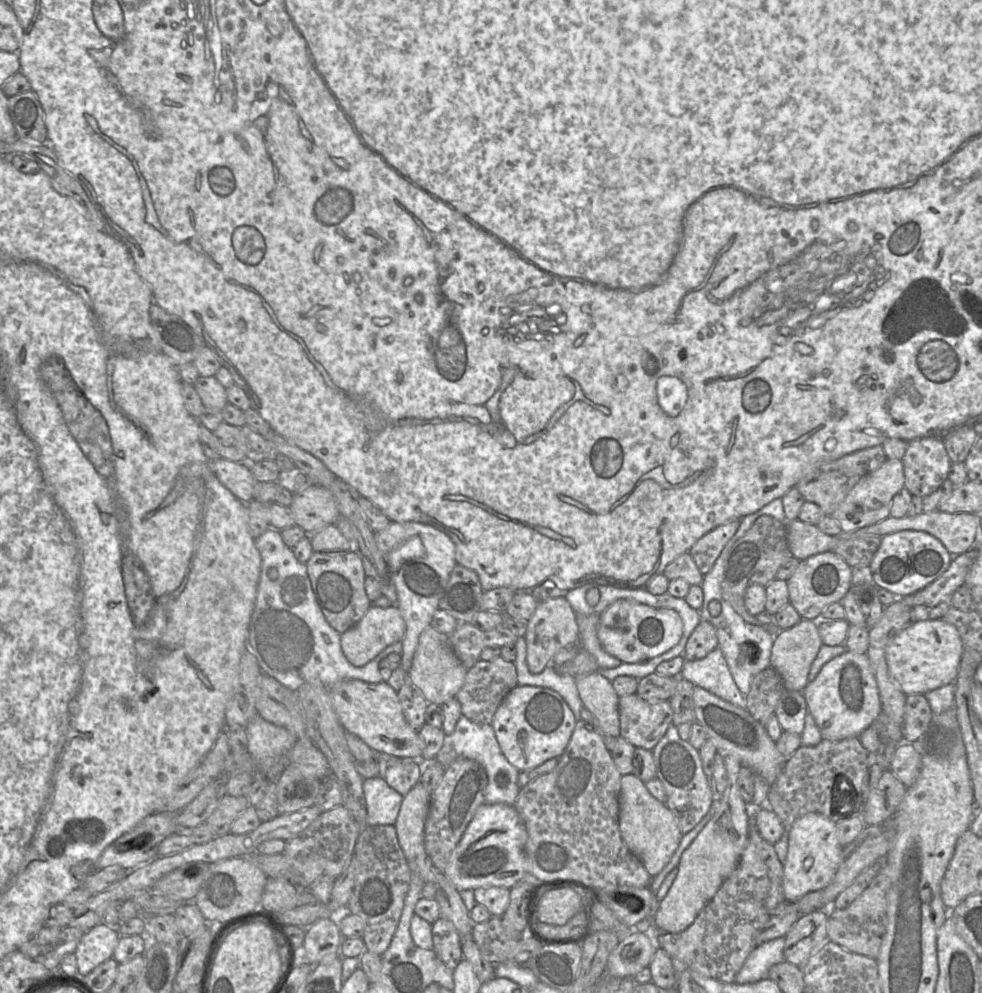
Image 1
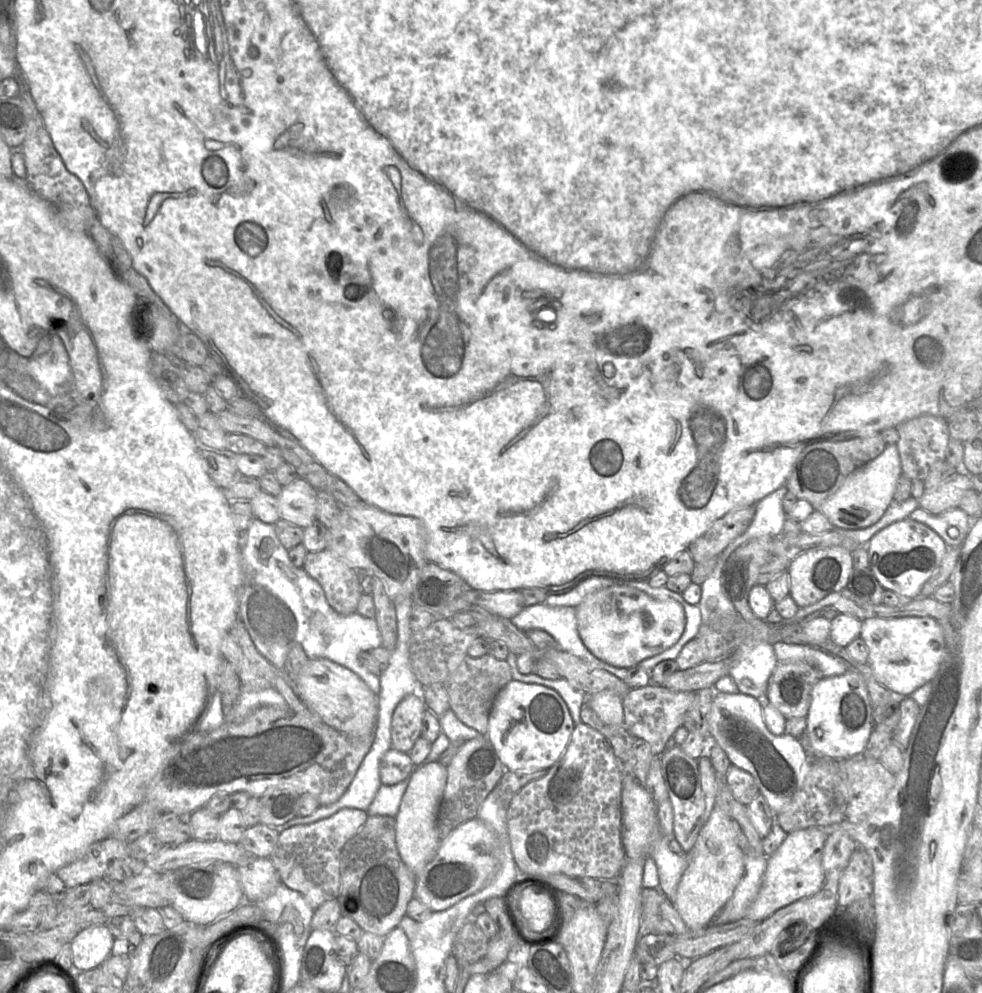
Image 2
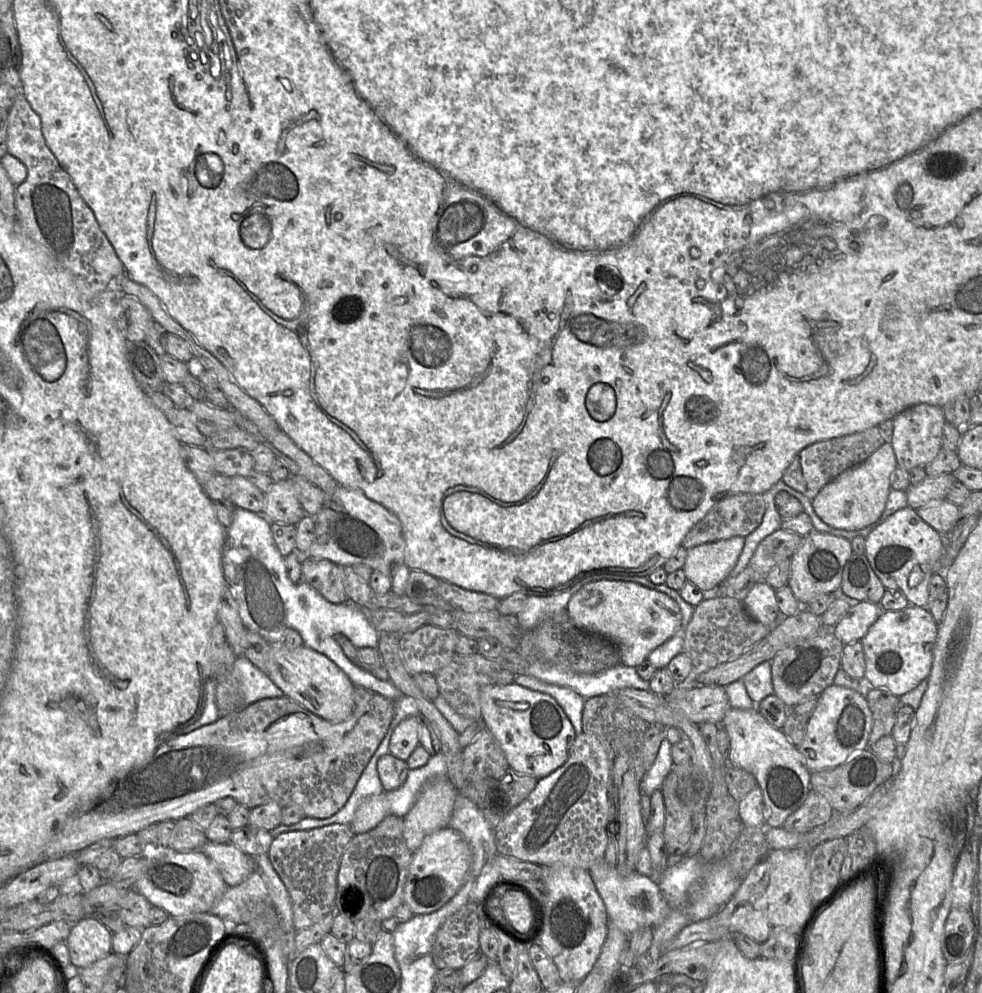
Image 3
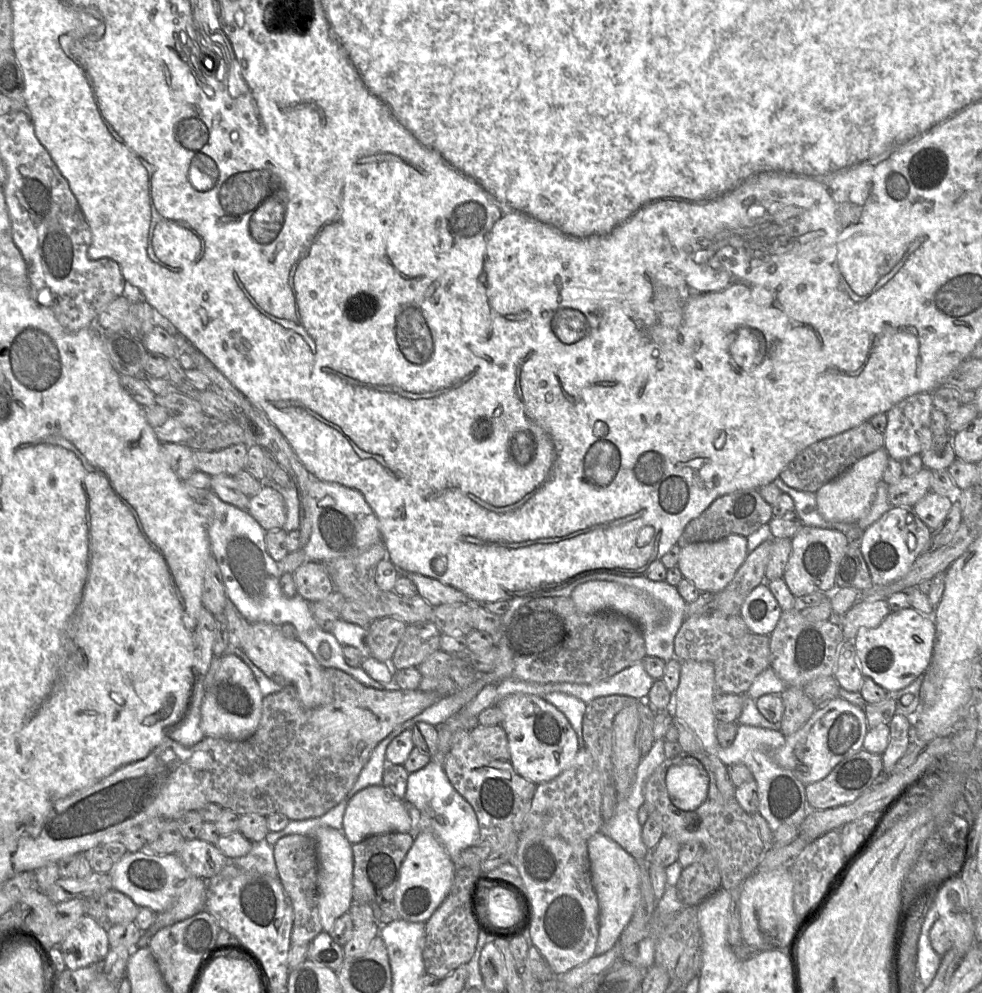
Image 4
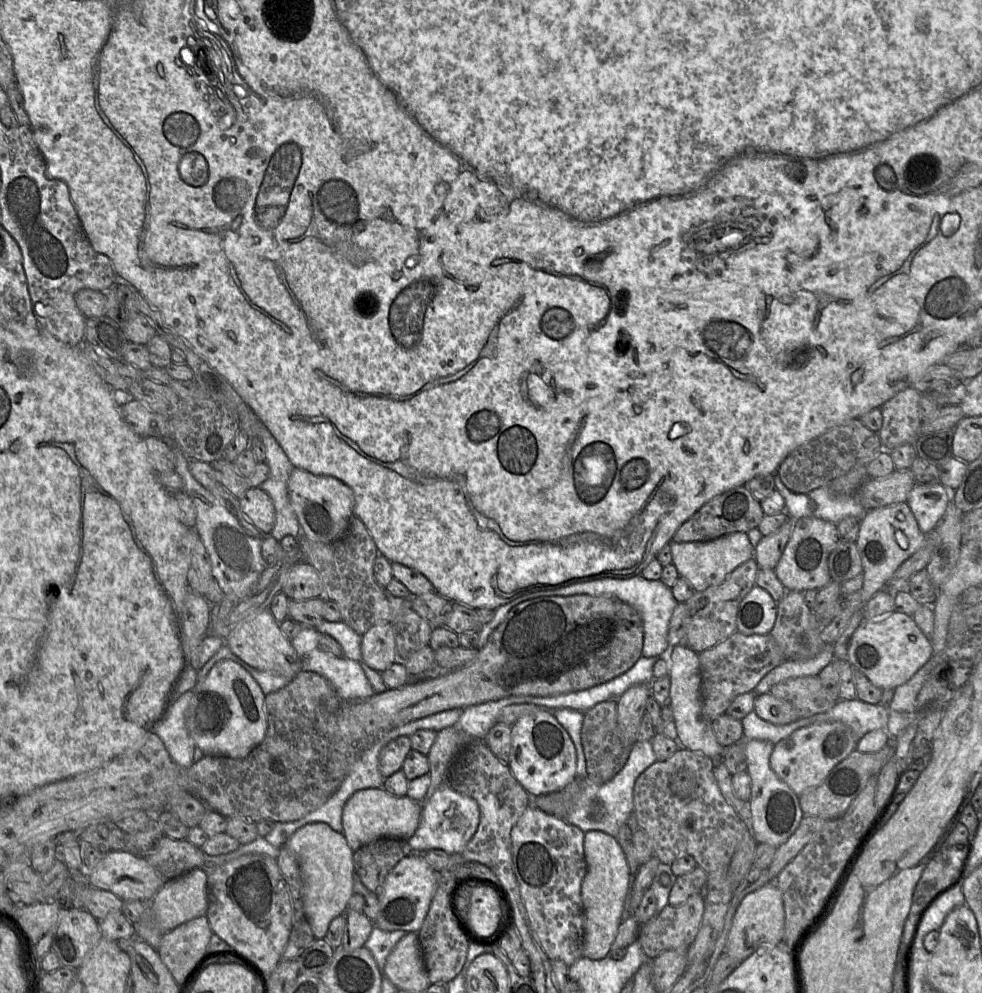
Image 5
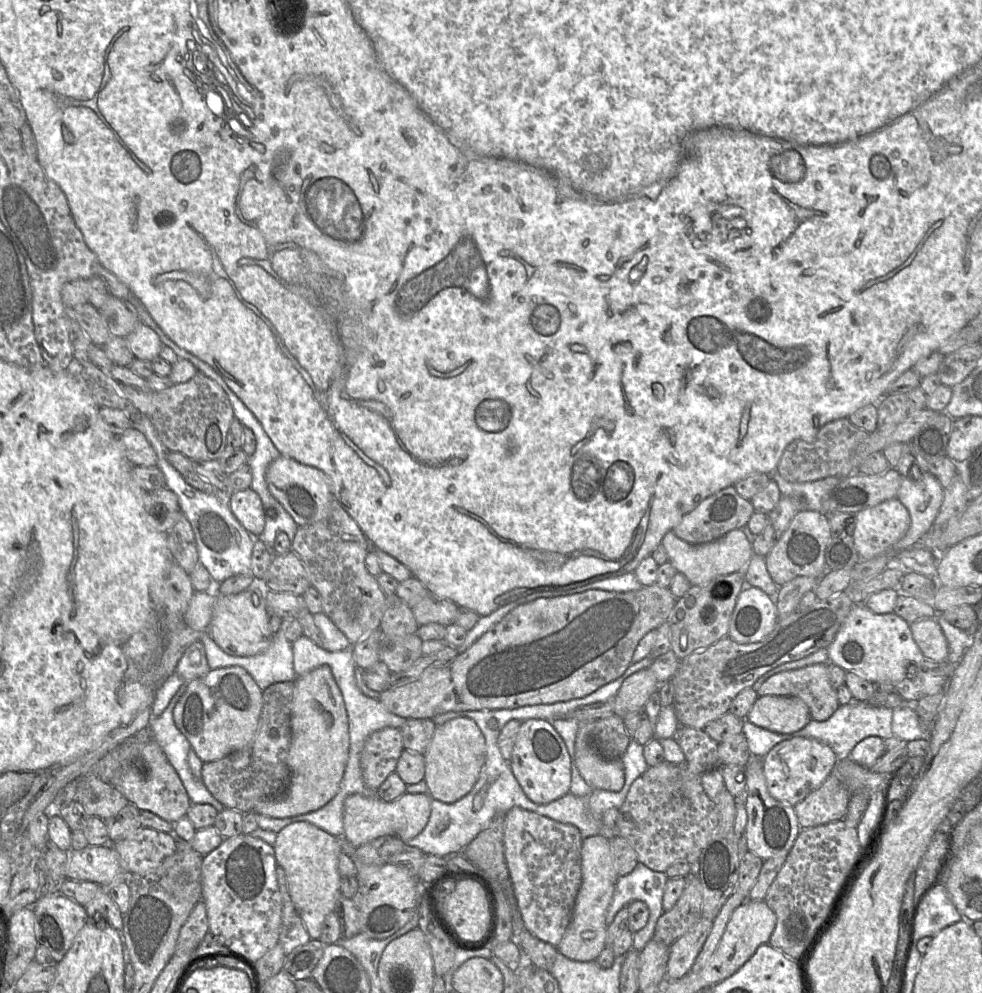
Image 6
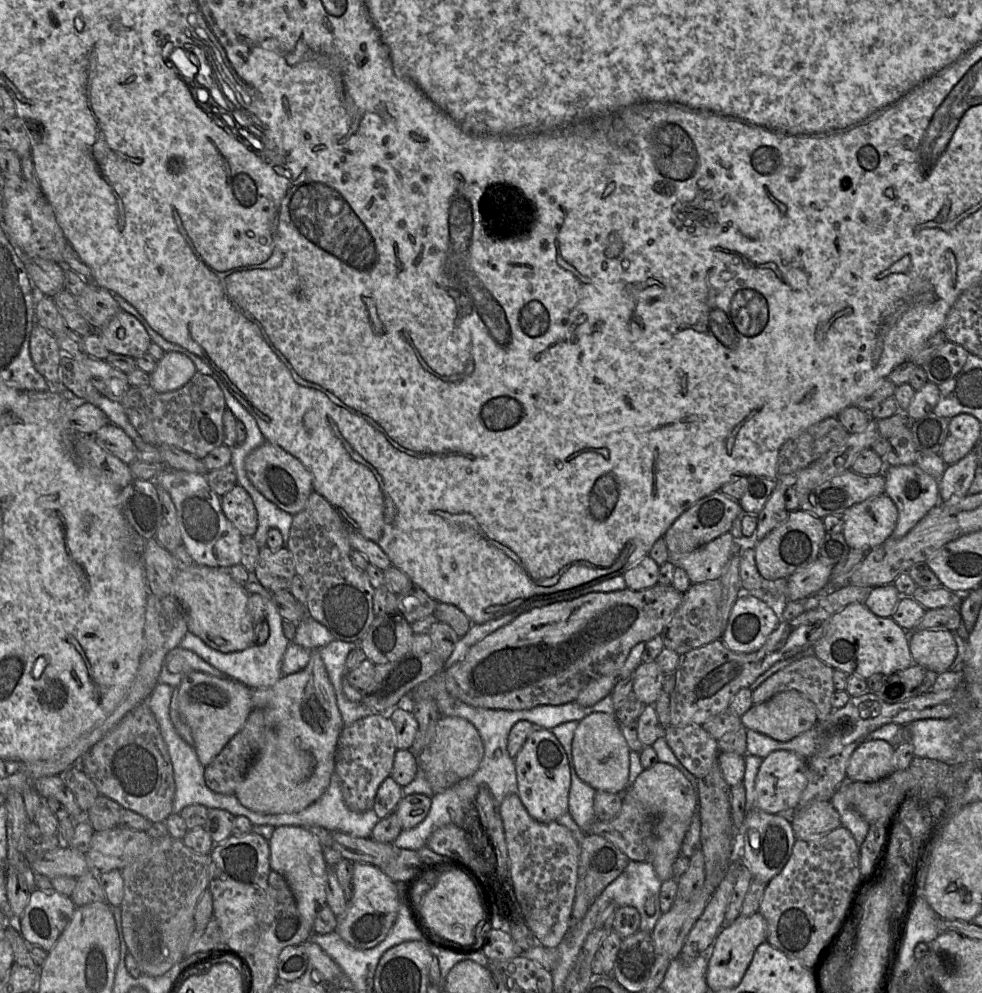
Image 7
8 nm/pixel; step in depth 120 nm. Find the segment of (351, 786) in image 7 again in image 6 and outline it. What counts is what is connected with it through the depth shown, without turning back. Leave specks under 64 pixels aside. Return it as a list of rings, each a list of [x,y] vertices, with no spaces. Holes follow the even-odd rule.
[[[384,727],[369,735],[360,756],[362,778],[368,788],[376,791],[387,776],[395,771],[403,750],[399,728]]]

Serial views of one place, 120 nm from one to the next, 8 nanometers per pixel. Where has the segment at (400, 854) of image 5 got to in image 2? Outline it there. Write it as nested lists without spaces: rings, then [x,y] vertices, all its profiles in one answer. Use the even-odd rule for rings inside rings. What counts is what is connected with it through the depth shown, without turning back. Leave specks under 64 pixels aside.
[[[368,815],[365,824],[358,833],[343,847],[340,862],[340,891],[337,900],[341,916],[351,918],[364,932],[386,937],[399,926],[406,915],[409,902],[414,897],[415,878],[400,856],[396,844],[395,817]]]

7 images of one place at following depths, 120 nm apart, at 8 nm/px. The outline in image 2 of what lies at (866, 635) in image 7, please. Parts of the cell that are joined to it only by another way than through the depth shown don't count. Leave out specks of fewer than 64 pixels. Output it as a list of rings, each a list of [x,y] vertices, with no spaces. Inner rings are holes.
[[[932,617],[866,618],[860,637],[868,648],[867,663],[874,678],[895,695],[910,696],[936,676],[946,654],[946,641],[938,620]]]

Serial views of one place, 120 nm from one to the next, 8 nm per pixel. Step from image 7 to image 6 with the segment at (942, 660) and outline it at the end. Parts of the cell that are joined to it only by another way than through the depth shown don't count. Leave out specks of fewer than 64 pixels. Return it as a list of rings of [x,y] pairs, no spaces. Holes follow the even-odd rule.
[[[924,618],[910,624],[912,636],[926,659],[945,662],[948,657],[947,639],[934,618]]]

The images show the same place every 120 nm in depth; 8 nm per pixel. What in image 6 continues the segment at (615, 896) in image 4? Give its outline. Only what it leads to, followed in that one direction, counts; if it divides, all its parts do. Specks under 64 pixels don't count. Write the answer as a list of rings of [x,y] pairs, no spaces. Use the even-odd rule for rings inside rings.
[[[594,835],[583,839],[581,850],[582,883],[578,891],[568,928],[557,946],[557,951],[567,958],[578,961],[595,961],[606,948],[607,910],[611,904],[615,884],[619,876],[613,864],[609,839]]]

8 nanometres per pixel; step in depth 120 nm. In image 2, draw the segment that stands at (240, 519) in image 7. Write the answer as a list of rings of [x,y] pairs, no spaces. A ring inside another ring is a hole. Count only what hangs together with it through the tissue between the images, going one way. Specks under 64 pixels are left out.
[[[302,478],[284,486],[276,498],[280,520],[301,528],[317,520],[317,490]]]

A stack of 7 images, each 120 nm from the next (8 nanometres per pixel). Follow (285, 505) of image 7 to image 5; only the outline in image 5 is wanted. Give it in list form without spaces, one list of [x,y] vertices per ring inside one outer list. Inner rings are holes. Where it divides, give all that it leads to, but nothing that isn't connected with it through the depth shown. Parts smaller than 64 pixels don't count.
[[[295,467],[288,480],[288,495],[300,524],[301,535],[315,542],[331,543],[347,534],[354,515],[354,495],[347,484],[333,476],[315,475]]]

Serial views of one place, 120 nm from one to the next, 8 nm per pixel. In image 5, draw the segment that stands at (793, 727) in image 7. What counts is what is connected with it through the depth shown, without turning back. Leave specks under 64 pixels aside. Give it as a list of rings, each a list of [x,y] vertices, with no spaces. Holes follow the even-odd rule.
[[[770,693],[756,696],[754,711],[761,719],[775,725],[785,725],[798,720],[798,714],[791,702]]]

